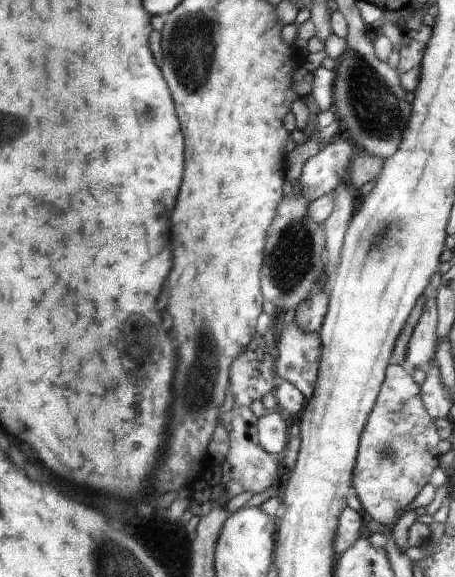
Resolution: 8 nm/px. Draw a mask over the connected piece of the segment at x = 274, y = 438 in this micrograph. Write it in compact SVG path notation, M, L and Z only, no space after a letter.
M276 412L258 418L258 440L265 451L278 456L287 447L289 424Z

